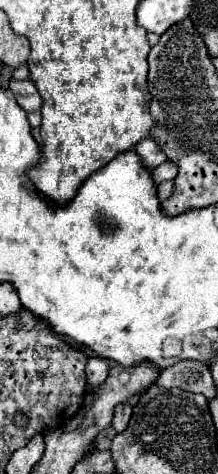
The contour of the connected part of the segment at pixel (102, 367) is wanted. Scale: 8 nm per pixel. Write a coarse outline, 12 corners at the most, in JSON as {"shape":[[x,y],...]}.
{"shape":[[90,358],[88,390],[108,378],[108,364],[102,358]]}

